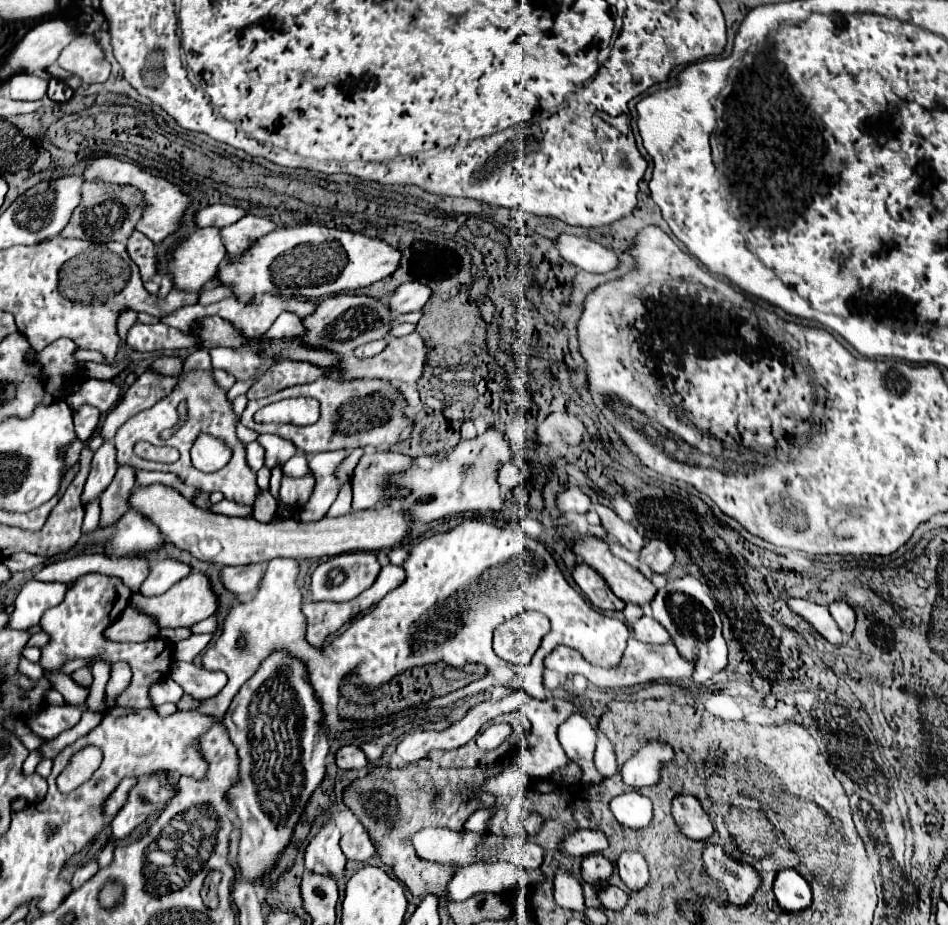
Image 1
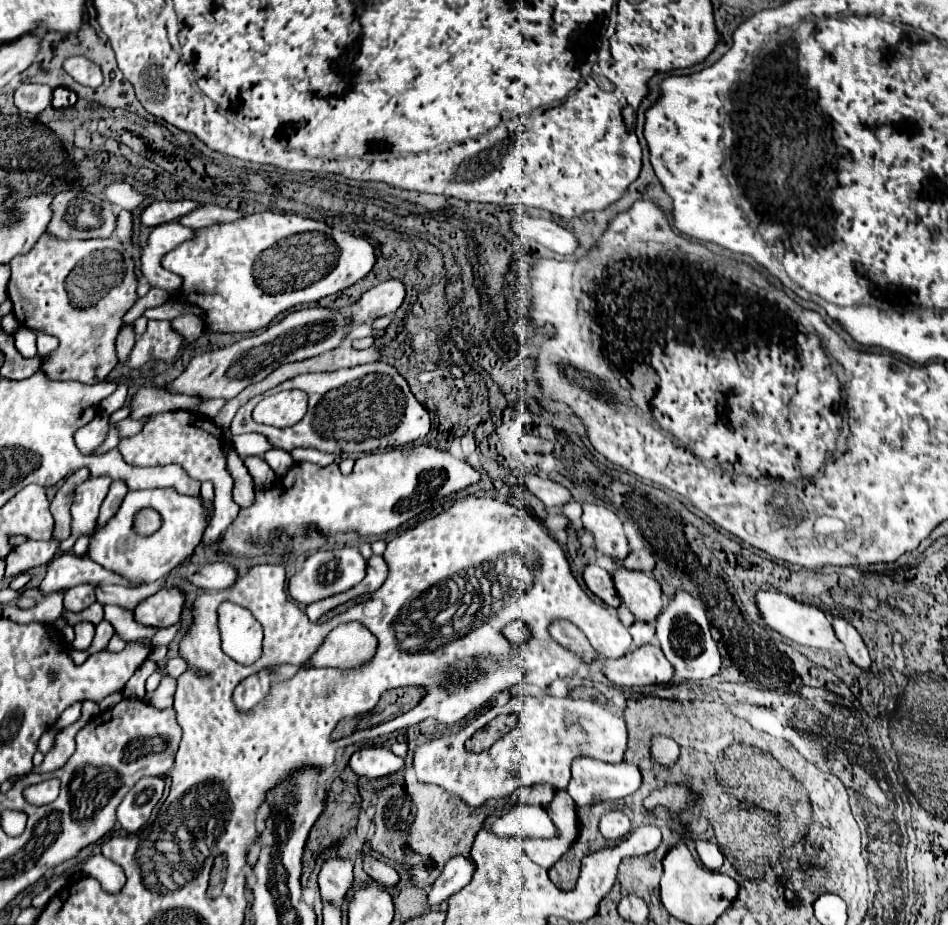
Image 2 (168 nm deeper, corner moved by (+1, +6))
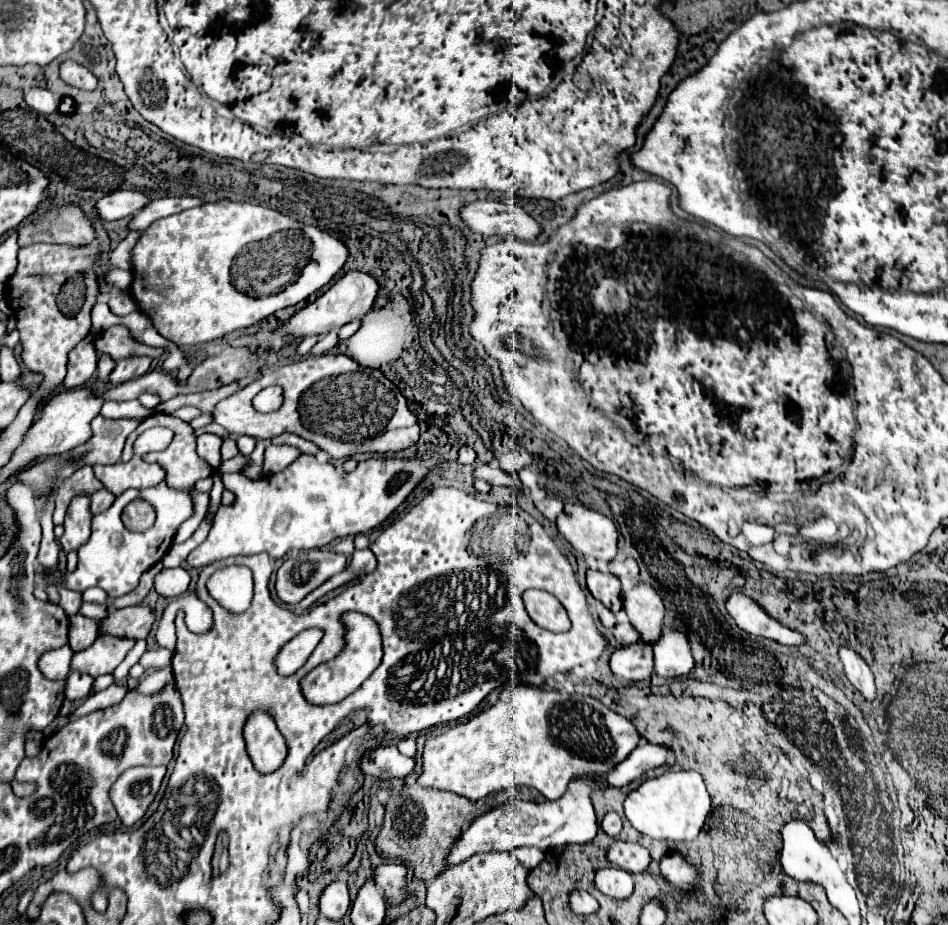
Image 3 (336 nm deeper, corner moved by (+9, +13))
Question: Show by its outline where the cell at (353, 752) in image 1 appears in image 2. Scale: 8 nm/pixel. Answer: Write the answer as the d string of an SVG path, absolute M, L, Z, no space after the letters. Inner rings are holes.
M364 747L352 753L348 765L352 765L352 771L360 777L378 779L400 771L404 767L404 759L396 757L384 747Z

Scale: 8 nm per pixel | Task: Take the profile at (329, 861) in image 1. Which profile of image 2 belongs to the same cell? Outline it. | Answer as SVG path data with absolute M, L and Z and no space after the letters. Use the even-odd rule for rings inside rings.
M330 857L318 871L318 885L324 901L342 905L346 891L352 885L352 859Z

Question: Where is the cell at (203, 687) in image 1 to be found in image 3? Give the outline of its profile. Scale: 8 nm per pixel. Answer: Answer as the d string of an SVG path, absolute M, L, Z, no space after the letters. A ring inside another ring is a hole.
M166 648L146 650L146 652L142 654L142 658L140 658L140 664L142 664L146 670L150 670L150 668L158 670L158 668L170 666L170 658L172 658L172 652L166 650Z

